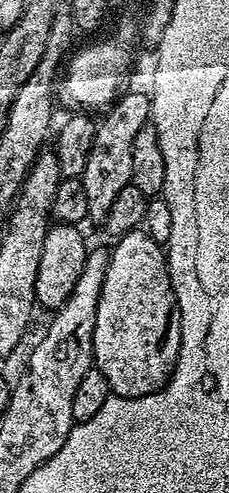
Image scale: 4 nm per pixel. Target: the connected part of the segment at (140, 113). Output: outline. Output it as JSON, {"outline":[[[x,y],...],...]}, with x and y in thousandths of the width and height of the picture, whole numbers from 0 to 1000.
{"outline":[[[533,187],[485,213],[472,215],[459,239],[424,245],[415,290],[397,290],[397,314],[380,314],[380,339],[354,349],[362,387],[380,387],[384,446],[424,452],[454,450],[459,438],[485,428],[485,412],[537,387],[537,379],[572,373],[572,298],[590,290],[590,274],[624,266],[633,254],[655,252],[668,209],[646,187]]]}

